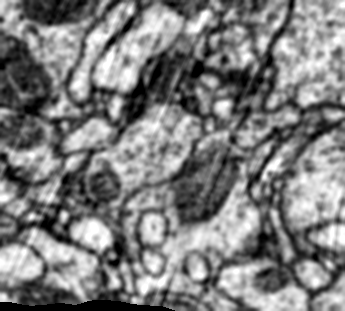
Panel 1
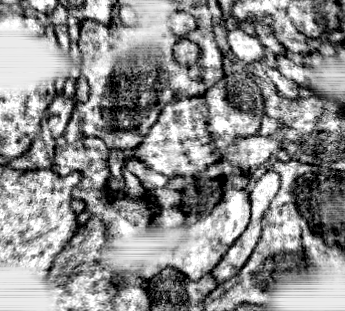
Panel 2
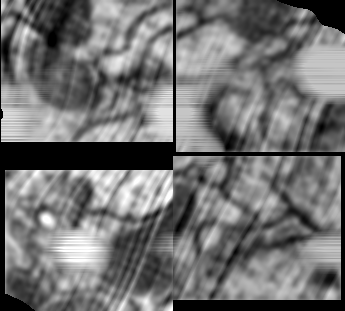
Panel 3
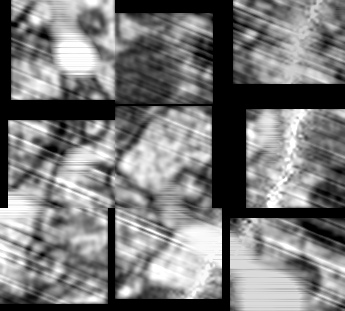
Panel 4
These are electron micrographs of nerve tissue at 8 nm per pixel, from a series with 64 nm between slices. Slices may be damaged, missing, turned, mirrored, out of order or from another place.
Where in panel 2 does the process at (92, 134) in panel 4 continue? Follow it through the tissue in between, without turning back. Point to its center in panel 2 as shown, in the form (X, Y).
(82, 90)

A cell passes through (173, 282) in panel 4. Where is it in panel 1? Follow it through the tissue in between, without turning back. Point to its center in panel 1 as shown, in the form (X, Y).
(152, 32)

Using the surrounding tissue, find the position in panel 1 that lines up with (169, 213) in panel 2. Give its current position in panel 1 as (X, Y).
(185, 62)

